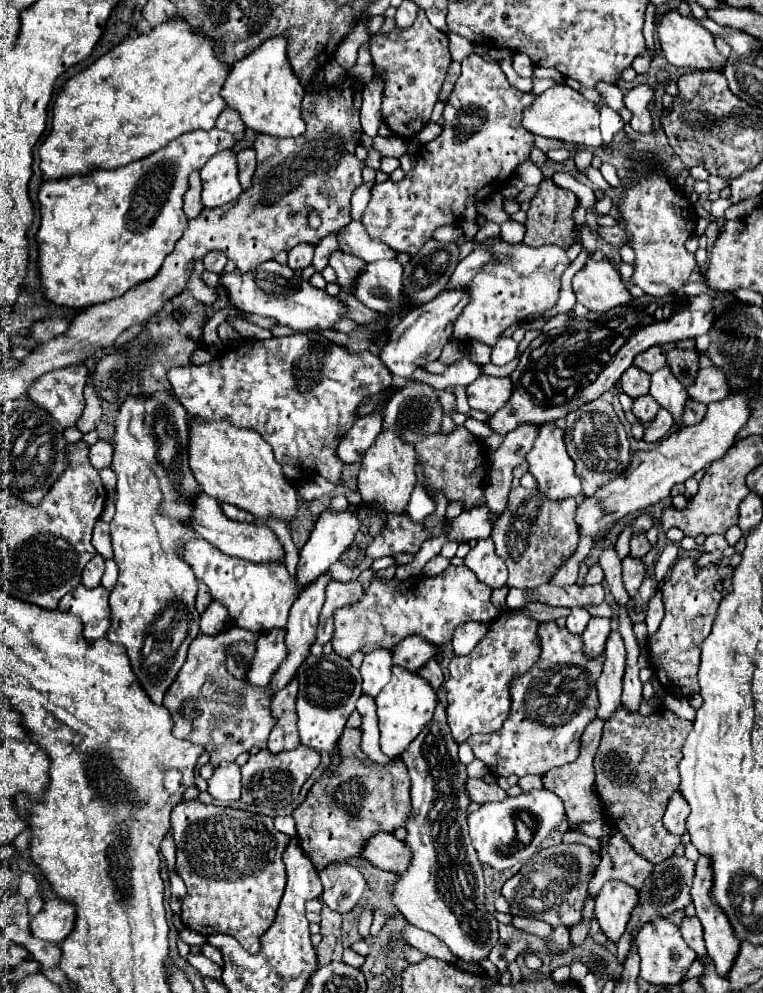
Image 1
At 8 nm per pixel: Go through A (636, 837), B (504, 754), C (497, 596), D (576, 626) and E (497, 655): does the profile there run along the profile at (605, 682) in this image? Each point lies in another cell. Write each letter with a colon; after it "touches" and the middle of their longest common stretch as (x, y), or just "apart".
A: touches (612, 713)
B: touches (596, 687)
C: apart
D: apart
E: apart

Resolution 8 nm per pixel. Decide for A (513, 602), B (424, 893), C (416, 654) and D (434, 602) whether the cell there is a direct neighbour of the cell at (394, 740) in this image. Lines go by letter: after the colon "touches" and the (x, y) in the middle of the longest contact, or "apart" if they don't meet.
A: apart
B: touches (421, 730)
C: touches (404, 668)
D: apart

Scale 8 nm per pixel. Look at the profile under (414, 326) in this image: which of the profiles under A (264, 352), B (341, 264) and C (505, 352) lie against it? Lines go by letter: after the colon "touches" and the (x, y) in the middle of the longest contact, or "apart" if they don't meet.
A: touches (386, 368)
B: apart
C: apart

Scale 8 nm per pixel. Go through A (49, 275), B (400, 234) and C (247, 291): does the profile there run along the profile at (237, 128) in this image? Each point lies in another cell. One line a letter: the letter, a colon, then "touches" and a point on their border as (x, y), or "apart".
A: touches (226, 131)
B: apart
C: apart

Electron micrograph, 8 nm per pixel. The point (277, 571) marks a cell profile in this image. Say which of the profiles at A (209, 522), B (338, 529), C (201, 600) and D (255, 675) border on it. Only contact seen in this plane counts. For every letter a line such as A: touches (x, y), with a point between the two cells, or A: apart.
A: touches (235, 556)
B: touches (295, 584)
C: touches (205, 586)
D: touches (272, 628)

